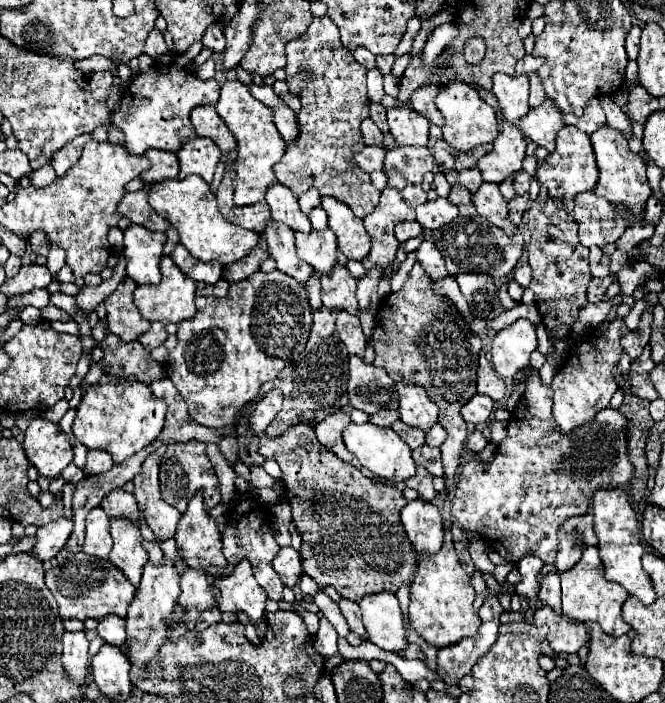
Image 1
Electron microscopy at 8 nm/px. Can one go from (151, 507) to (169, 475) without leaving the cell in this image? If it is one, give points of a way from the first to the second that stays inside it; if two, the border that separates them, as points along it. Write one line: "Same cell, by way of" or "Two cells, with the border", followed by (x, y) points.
Two cells, with the border (167, 445), (166, 451), (162, 456), (159, 471), (161, 495), (164, 502), (167, 502), (170, 506), (176, 508), (178, 512), (182, 513)

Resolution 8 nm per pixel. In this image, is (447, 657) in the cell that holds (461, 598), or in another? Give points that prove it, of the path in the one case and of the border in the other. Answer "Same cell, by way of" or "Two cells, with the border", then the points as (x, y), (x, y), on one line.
Two cells, with the border (439, 649), (445, 647), (452, 647), (452, 644), (460, 643), (460, 640), (468, 639), (469, 637), (476, 637), (481, 626), (481, 620), (478, 613)

